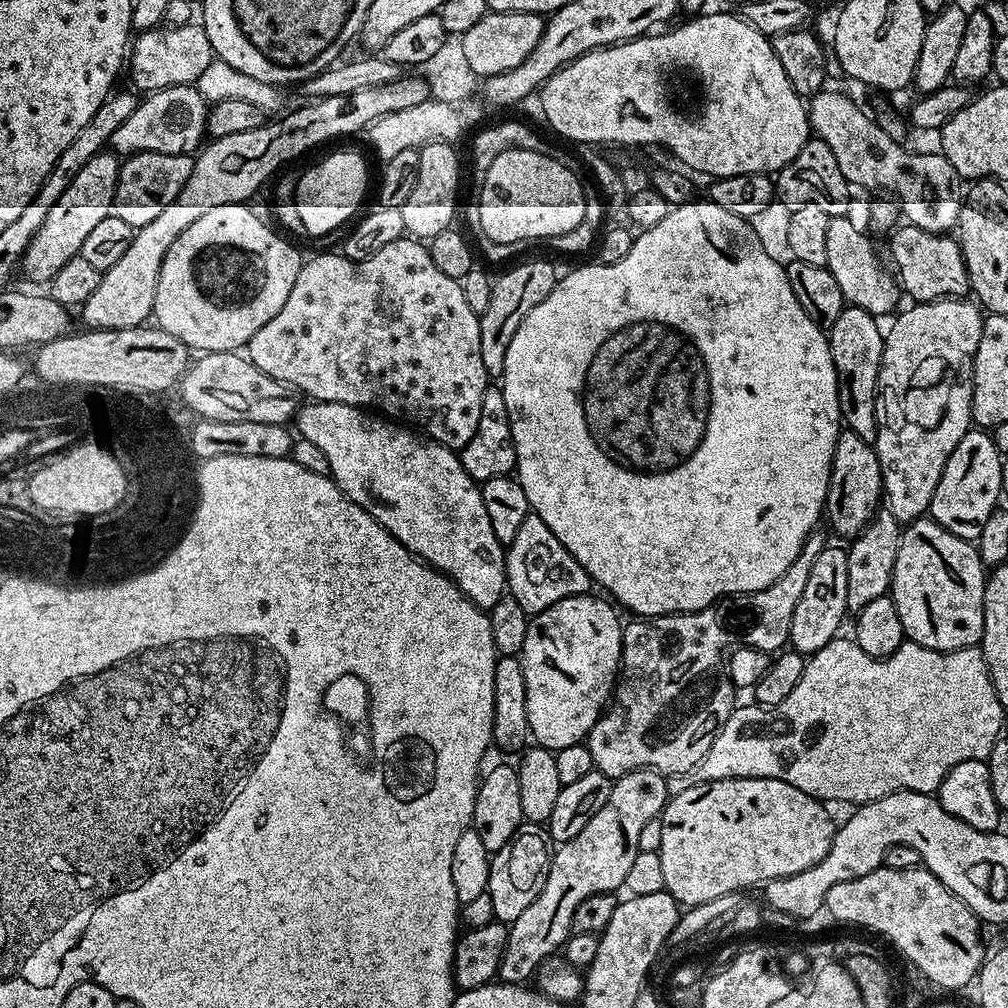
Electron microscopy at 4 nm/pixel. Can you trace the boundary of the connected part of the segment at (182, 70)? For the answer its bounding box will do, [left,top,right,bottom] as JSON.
[130,22,214,94]

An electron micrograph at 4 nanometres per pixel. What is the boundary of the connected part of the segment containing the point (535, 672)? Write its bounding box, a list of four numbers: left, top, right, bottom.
[519,594,622,750]

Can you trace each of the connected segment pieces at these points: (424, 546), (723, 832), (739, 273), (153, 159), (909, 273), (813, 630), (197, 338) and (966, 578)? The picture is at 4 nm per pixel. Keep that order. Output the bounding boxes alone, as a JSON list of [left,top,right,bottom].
[[294,402,507,612],[658,778,834,906],[502,198,842,618],[114,152,193,228],[888,222,970,301],[788,546,848,654],[152,203,302,353],[890,518,986,652]]

